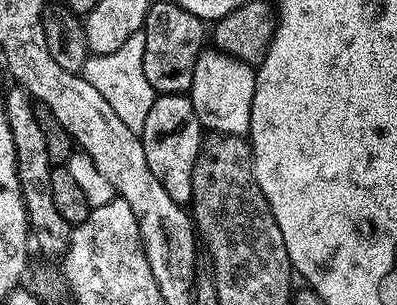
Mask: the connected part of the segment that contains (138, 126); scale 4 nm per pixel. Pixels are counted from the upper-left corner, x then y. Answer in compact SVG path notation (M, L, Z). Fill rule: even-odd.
M143 30L137 31L114 53L91 54L86 59L82 76L112 106L116 115L134 134L141 134L145 118L157 99L154 87L150 86L144 75L144 44L147 37Z

